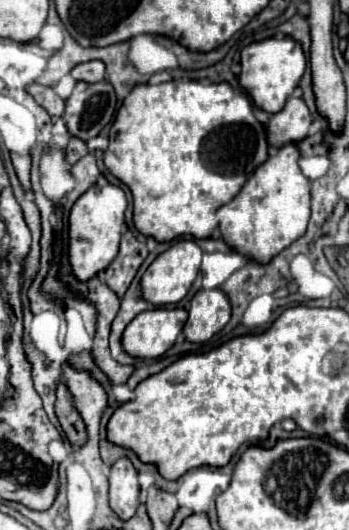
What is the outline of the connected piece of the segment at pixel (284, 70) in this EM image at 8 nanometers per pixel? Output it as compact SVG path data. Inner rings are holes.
M290 37L264 39L260 43L252 43L242 49L240 65L242 71L238 75L238 83L248 91L252 103L266 113L278 113L284 107L288 95L298 87L306 69L306 57L302 53L300 43Z

